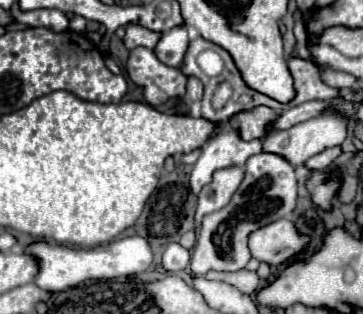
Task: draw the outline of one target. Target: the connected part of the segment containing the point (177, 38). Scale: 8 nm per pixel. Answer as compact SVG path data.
M174 26L172 30L168 30L158 46L154 48L156 56L160 62L164 62L166 66L180 66L182 64L182 56L188 48L188 34L186 34L186 26Z

